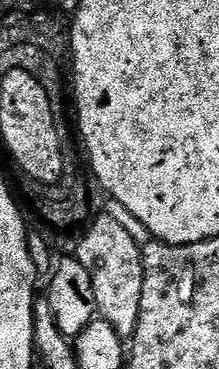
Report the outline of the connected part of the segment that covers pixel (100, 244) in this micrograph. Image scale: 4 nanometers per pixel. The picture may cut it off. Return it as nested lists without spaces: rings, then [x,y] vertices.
[[[105,214],[102,218],[94,217],[88,223],[85,235],[75,250],[75,257],[91,272],[91,284],[95,284],[95,300],[98,315],[112,324],[122,340],[132,339],[143,296],[142,247],[137,246],[133,234],[117,218]]]

